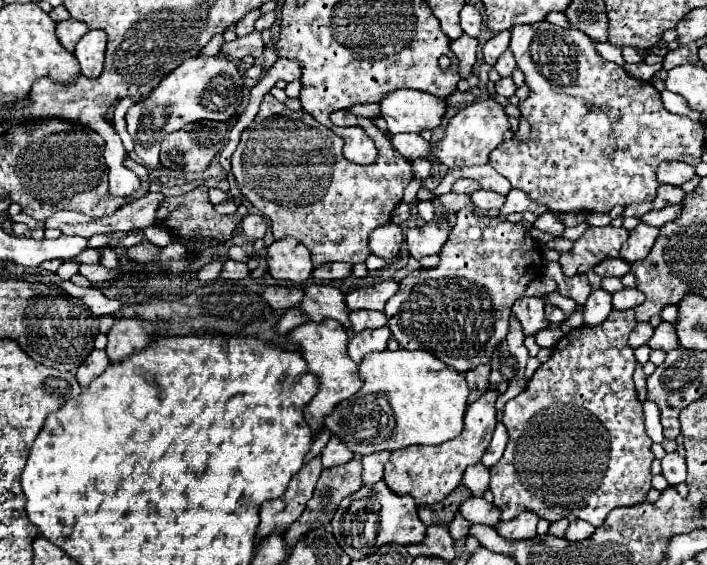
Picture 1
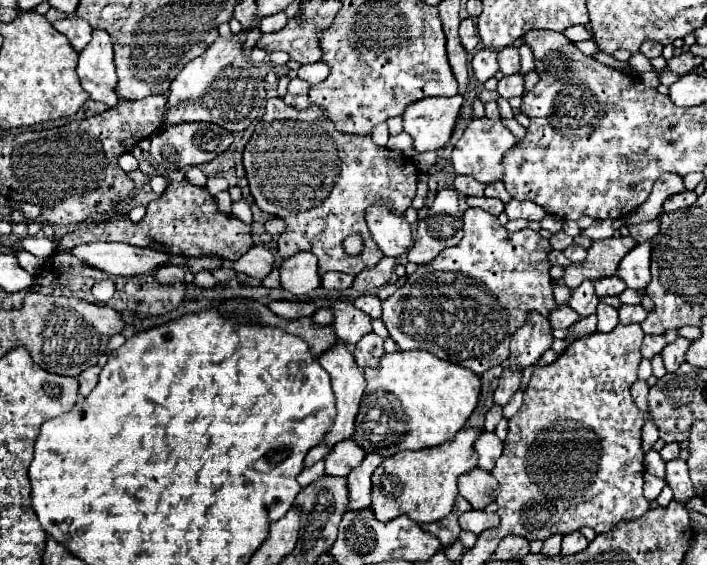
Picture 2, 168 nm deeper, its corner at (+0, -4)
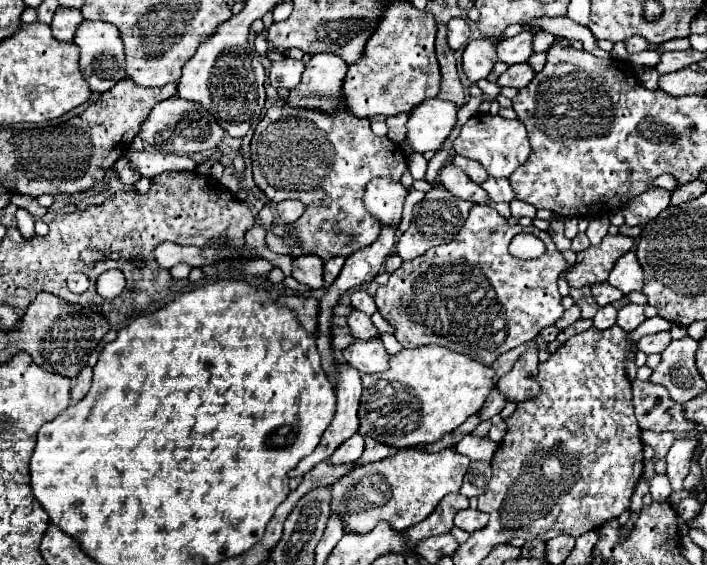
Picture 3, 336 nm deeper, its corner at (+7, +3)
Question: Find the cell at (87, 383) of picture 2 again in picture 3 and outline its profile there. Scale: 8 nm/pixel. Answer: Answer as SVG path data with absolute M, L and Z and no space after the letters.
M86 365L86 367L80 371L80 375L76 375L76 377L72 379L72 403L80 401L80 399L88 393L88 389L90 389L90 379L92 379L92 367Z

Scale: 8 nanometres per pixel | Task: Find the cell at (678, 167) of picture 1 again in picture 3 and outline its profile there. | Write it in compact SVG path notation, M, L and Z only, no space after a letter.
M648 187L636 199L622 207L626 225L644 225L654 219L660 211L664 211L670 203L670 191L662 187Z

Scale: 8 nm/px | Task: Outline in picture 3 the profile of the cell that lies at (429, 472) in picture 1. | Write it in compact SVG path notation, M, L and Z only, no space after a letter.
M420 447L400 449L392 457L356 467L350 475L338 479L332 485L332 511L338 511L344 525L356 533L372 531L378 521L388 521L394 529L404 531L424 521L448 493L460 491L468 465L470 459L460 455L454 447L446 447L438 453Z

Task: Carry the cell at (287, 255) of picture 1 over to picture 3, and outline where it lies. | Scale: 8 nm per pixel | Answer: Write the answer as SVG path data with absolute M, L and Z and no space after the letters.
M300 255L292 259L292 277L312 289L318 289L324 285L322 279L322 259L316 255Z

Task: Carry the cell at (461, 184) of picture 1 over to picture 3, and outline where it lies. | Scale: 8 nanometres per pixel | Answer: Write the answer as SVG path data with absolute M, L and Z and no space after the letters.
M456 155L454 157L454 165L456 167L460 167L474 183L484 183L484 179L488 179L488 173L484 171L484 167L480 165L480 163L476 163L476 161L470 161L470 159L466 159L466 157L460 157L460 155Z

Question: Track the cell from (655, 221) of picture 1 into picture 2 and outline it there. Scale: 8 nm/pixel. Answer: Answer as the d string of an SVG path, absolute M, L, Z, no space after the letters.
M657 218L657 222L641 222L639 226L627 226L627 228L629 228L629 234L633 240L647 242L659 232L659 218Z

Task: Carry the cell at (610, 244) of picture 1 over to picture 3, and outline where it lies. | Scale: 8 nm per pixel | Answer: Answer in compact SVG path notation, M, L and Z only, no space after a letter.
M606 235L600 245L590 245L588 251L578 253L578 259L570 269L564 273L570 287L584 287L602 283L608 279L616 259L630 251L634 241L624 235Z

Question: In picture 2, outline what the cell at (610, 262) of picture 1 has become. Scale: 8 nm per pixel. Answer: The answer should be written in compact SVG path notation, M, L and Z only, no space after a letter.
M603 278L603 282L595 282L595 292L599 298L603 296L619 296L625 290L625 282L621 278Z

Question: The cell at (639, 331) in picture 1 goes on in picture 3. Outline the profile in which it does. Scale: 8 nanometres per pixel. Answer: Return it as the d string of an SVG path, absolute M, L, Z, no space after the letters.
M660 331L660 333L654 333L654 335L644 335L636 343L636 347L638 347L638 351L642 351L646 355L650 355L650 353L662 353L668 347L670 341L672 341L670 333L668 331Z

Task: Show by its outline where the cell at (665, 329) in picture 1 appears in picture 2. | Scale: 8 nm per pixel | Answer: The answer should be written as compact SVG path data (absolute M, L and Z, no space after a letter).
M679 338L677 342L665 346L665 350L663 350L661 356L665 360L667 372L677 372L679 370L679 366L685 362L689 346L691 346L691 340L687 340L687 338Z

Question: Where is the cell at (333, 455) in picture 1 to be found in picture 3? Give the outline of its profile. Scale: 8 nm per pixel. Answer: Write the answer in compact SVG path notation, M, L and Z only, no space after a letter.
M354 435L350 437L346 443L342 443L332 455L330 455L330 463L332 465L342 465L342 463L354 463L364 451L364 437L362 435Z

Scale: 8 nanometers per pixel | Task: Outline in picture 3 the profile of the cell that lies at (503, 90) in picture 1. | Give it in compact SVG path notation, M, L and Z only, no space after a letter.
M518 63L518 65L510 65L496 81L498 87L516 87L516 89L522 89L526 87L530 81L532 81L534 73L530 69L528 63Z

